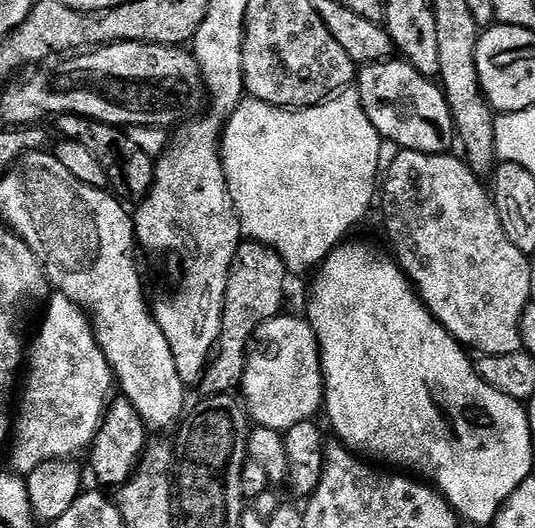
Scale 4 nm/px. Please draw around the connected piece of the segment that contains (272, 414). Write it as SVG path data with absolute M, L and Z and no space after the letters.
M280 315L269 319L255 331L253 344L247 354L247 366L243 372L241 401L250 420L260 429L286 431L297 423L312 420L315 412L324 408L323 404L323 364L319 358L319 340L313 327L302 316Z

